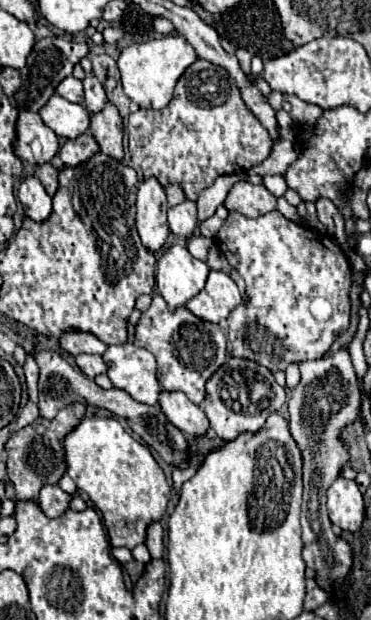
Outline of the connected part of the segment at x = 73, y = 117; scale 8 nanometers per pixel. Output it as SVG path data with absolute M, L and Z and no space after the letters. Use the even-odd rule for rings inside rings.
M53 95L39 113L43 123L65 139L77 139L89 129L89 111L59 95Z

